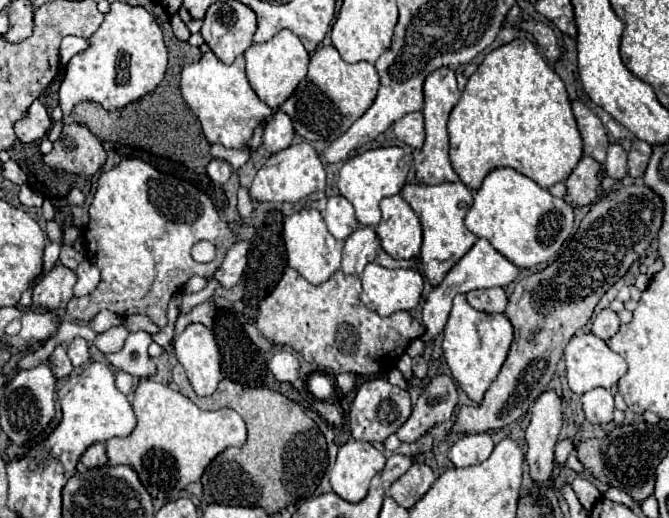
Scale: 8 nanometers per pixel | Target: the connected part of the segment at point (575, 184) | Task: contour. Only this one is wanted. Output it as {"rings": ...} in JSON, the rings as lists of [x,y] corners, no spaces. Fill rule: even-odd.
{"rings":[[[584,156],[576,168],[572,170],[572,174],[566,178],[566,186],[568,186],[568,196],[566,202],[572,206],[586,206],[590,202],[596,200],[596,196],[600,194],[600,180],[602,180],[602,168],[596,160]]]}

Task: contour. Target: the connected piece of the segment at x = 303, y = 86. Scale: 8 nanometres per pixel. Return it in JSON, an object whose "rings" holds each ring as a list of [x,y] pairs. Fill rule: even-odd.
{"rings":[[[320,46],[310,58],[308,76],[278,110],[292,118],[294,130],[308,142],[334,142],[334,138],[342,136],[372,106],[378,84],[380,78],[372,64],[348,64],[334,46]]]}

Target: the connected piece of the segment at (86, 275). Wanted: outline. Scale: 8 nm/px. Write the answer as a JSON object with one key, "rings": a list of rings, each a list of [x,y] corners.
{"rings":[[[84,260],[80,266],[78,266],[78,270],[76,270],[76,274],[78,274],[78,282],[76,282],[76,286],[74,286],[74,296],[86,296],[88,292],[92,292],[92,288],[96,288],[96,284],[100,282],[100,272],[98,272],[98,268],[92,264],[92,262],[88,262],[88,260]]]}

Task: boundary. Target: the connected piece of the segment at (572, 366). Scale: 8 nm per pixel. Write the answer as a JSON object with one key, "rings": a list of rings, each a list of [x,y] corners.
{"rings":[[[578,332],[566,346],[564,350],[564,362],[566,362],[566,376],[568,376],[568,384],[570,384],[570,390],[576,392],[576,394],[584,394],[592,388],[614,388],[616,382],[626,374],[628,366],[626,366],[626,360],[612,352],[604,340],[600,340],[598,336],[594,336],[592,332],[584,334],[584,332]]]}

